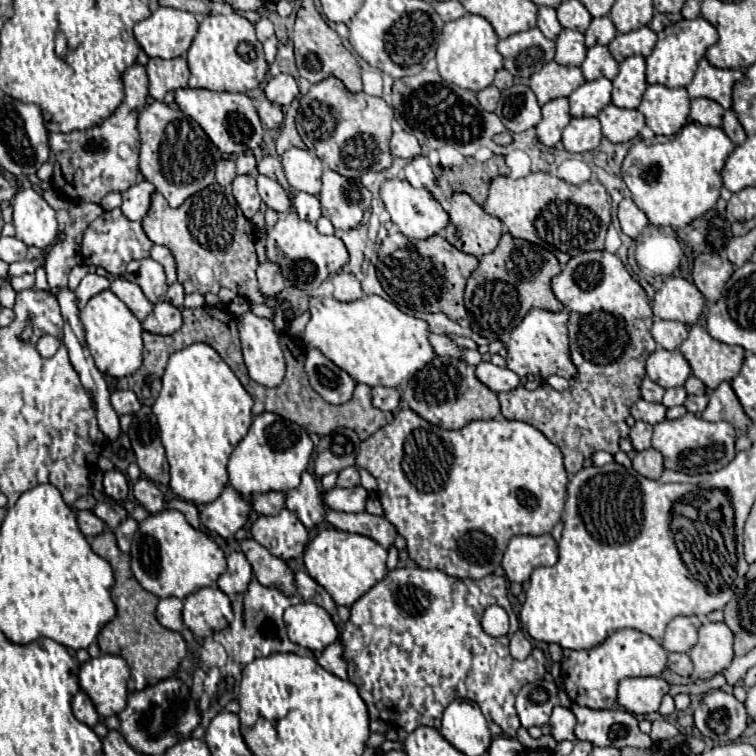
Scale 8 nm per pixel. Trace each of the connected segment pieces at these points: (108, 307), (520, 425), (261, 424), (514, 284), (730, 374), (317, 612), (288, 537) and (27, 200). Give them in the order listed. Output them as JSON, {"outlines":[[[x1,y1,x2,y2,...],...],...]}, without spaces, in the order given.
{"outlines":[[[104,290,90,298,86,308,80,312,80,320,86,330,86,344,102,374,124,378,142,366,142,324,112,290]],[[404,406,392,422,362,442,356,466,366,468,376,478,384,516,406,538,410,558,420,568,436,568,454,578,492,574,512,536,548,534,560,520,566,502,568,476,562,452,526,422,476,420,462,430,442,430]],[[262,412,254,416,248,434,238,442,230,456,230,484,234,484,234,488,238,488,238,492,242,492,244,496,272,490,288,492,290,488,296,488,300,484,300,474,308,468,312,448,312,440,302,426,284,420,278,414]],[[504,232,496,250,484,254,480,266,468,278,464,302,472,316,472,330,488,340,500,340,502,334,512,332,532,308,560,312,562,304,556,300,550,286,550,280,558,272,560,264,552,252,532,242,516,240]],[[690,326,690,336,682,342,680,352,688,360,692,374,700,378,710,390,720,382,730,382,740,372,744,350,714,340,706,328]],[[298,602,294,606,290,606,284,612,284,620,286,620,286,628,288,628,288,636,292,642,296,642,298,646,304,646,308,650,320,652,326,646,330,646,332,642,338,640,338,626,332,622,332,616,318,604,314,602]],[[288,508,276,516,258,516,250,528,250,534,258,544,268,548,270,554,282,560,302,556,308,542,308,530]],[[20,188,12,200,16,238,28,246,46,248,58,234,56,210,32,188]]]}

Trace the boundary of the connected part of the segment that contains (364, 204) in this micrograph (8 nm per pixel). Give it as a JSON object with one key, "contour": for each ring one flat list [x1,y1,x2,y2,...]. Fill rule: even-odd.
{"contour":[[326,168,322,176,320,204,322,214,334,224,334,228,350,230,362,222,364,210,370,206,372,194,358,182,340,176]]}

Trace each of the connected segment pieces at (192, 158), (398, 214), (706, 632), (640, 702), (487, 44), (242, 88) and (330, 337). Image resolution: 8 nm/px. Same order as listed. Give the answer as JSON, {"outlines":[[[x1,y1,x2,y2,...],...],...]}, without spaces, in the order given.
{"outlines":[[[164,102,148,104,138,116,140,130,140,172,150,180,156,190,168,200,172,208,178,208,194,192,214,182,214,158,212,142,206,132,188,118,180,108]],[[386,180,380,188,380,200,384,202,386,210,390,212,392,222,400,228,404,236,410,240,426,240,434,234,440,233,448,224,448,212,434,200,434,196,426,188,414,188,408,180]],[[706,622,700,628,700,638,690,650,690,660,694,664,694,678,710,680,724,672,734,658,734,634,724,622]],[[624,678,618,684,618,704,632,714,650,714,658,710,668,688,664,678]],[[466,14,458,20,446,22,442,36,440,36,438,50,436,50,440,76,446,82,472,90,472,92,480,92,488,88,494,80,494,74,502,68,502,54,496,50,496,44,498,44,498,36,492,24,482,16]],[[208,14,200,20,198,34,186,52,190,66,190,88,208,88,216,92,248,92,258,88,266,76,268,62,254,26,242,14]],[[362,296,354,302,338,302,334,298,310,298,310,322,306,324,302,342,306,348,318,348,338,368,348,372,354,382,368,386,396,388,408,382,432,358,434,348,428,340,428,322,406,316,392,302,380,296]]]}

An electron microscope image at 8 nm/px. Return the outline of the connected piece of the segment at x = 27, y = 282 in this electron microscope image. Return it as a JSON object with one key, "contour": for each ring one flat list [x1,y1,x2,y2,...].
{"contour":[[22,274,22,276,16,276,16,278,10,278,10,286,14,288,14,292,32,288,32,284,34,284,34,274]]}

